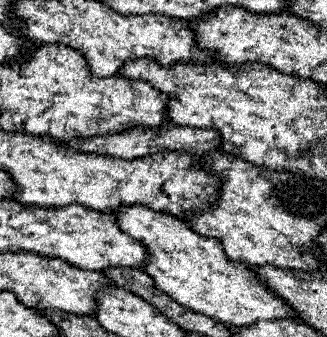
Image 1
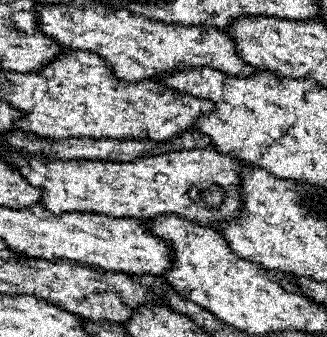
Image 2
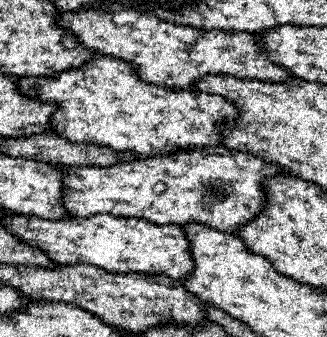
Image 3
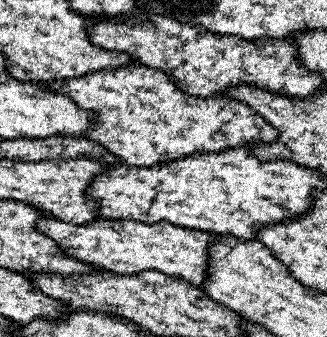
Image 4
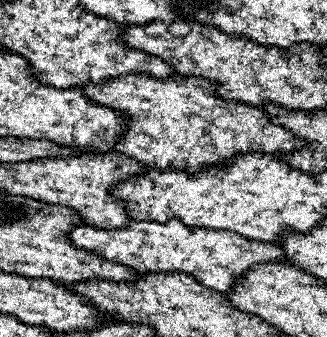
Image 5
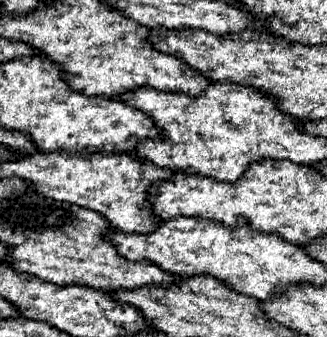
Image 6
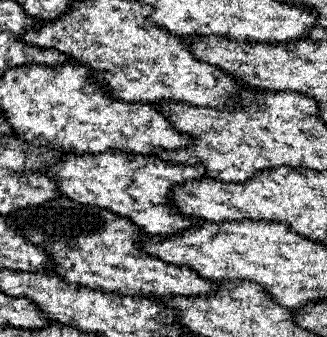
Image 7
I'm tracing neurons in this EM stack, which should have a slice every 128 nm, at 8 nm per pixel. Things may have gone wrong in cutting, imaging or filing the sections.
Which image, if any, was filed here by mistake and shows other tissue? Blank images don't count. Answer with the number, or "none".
none

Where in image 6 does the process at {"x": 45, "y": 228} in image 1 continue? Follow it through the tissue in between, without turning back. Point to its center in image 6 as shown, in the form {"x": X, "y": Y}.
{"x": 257, "y": 265}

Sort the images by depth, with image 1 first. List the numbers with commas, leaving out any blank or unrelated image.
1, 2, 3, 4, 5, 6, 7

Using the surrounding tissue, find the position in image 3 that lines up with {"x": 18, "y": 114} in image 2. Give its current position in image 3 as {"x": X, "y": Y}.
{"x": 18, "y": 114}

